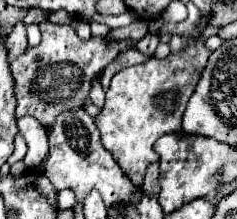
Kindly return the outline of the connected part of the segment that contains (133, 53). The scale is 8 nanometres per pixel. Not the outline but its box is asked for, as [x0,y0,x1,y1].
[100,50,147,91]

